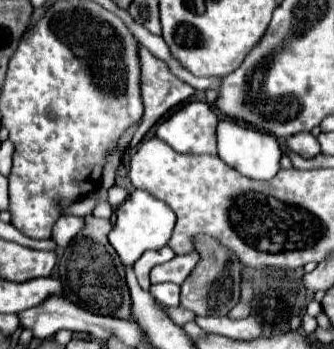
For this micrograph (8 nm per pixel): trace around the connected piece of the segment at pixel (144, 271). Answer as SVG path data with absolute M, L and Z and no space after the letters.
M164 246L161 249L148 250L134 263L134 273L138 277L138 283L144 291L150 291L150 279L148 279L148 273L154 265L160 265L165 263L168 259L172 259L175 253L168 246Z

